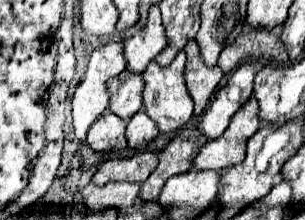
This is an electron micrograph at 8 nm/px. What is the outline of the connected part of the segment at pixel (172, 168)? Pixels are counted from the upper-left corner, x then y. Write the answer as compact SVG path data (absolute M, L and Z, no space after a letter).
M184 129L182 133L178 133L168 143L168 147L158 155L158 165L154 173L150 173L150 177L142 183L138 199L156 201L160 189L170 177L190 171L194 157L204 145L206 145L206 137L198 129Z

